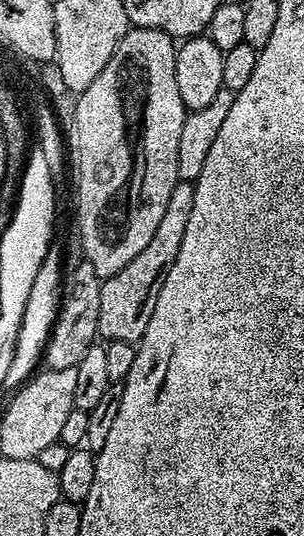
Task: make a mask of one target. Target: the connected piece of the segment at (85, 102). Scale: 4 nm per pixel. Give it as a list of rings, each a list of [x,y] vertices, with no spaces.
[[[157,28],[128,29],[97,80],[78,91],[74,135],[66,136],[65,144],[71,149],[71,174],[79,189],[78,245],[102,279],[121,272],[153,240],[153,232],[157,232],[157,224],[165,216],[169,196],[179,182],[177,147],[189,111],[181,100],[181,88],[177,88],[176,49],[176,39]]]

